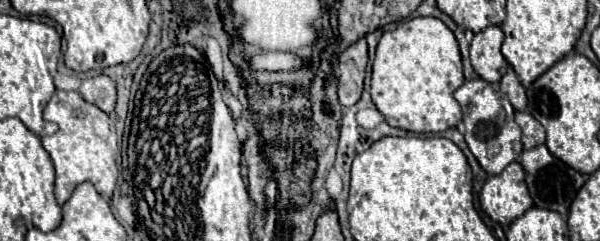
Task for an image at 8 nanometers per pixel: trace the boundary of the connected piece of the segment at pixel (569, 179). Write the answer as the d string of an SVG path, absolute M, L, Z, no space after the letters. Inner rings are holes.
M536 146L532 150L524 150L520 154L520 164L526 172L526 184L528 184L532 200L534 200L534 206L558 212L562 218L566 218L570 204L576 198L576 192L584 184L584 176L580 172L576 172L574 168L566 166L564 162L560 162L558 158L554 158L546 146Z

